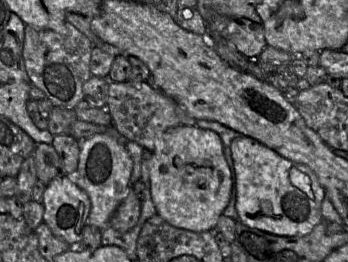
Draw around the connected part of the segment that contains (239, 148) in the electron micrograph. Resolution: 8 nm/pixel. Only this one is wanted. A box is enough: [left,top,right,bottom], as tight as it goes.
[230,135,325,236]

